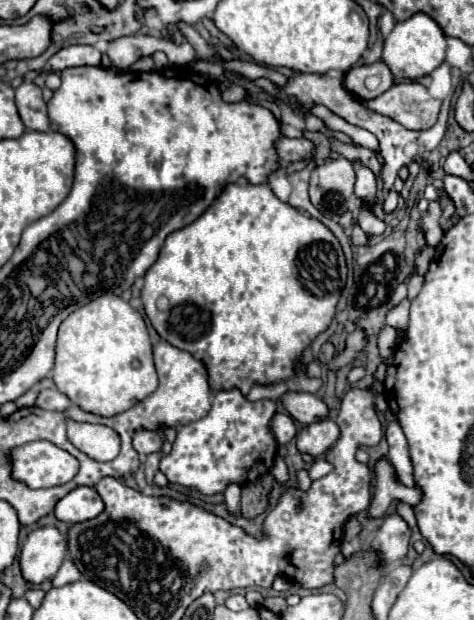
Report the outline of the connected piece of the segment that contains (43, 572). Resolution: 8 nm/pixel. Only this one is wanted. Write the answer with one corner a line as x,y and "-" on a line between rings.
48,526
30,532
20,550
22,578
32,586
40,586
44,580
54,578
66,554
66,536
56,528

